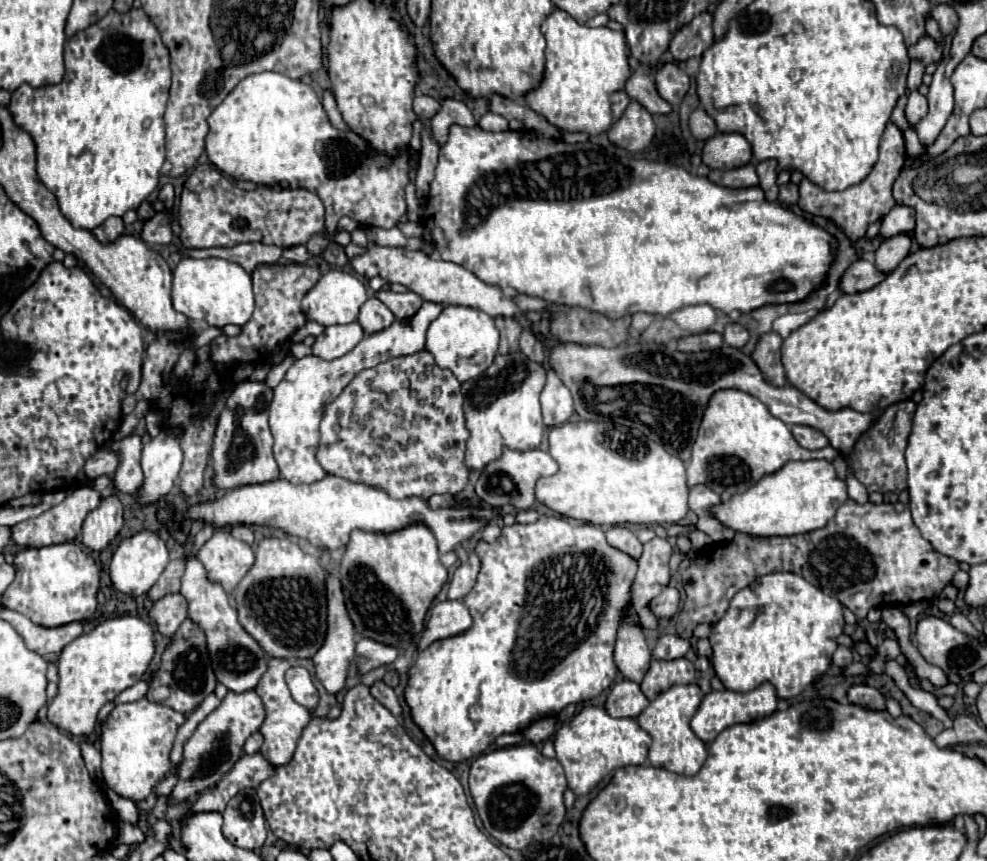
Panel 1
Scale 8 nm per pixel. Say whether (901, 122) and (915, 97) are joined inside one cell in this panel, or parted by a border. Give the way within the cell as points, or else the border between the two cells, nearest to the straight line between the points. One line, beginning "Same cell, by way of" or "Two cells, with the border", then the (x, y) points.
Two cells, with the border (908, 96), (908, 103), (906, 104), (905, 114), (906, 118), (908, 119), (908, 122), (910, 122), (911, 124), (911, 127)

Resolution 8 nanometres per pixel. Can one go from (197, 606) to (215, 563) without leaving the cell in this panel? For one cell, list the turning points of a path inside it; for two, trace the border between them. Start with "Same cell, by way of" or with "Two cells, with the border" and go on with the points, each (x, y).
Two cells, with the border (196, 556), (206, 567), (209, 579), (221, 584), (222, 588), (231, 596)

